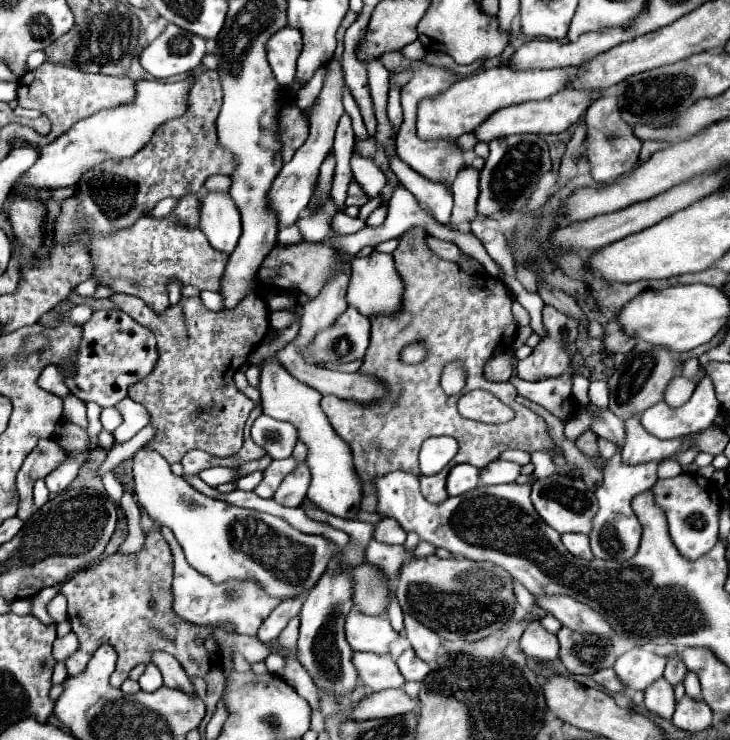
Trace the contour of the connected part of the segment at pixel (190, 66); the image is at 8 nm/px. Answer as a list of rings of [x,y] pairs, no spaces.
[[[170,23],[138,57],[140,65],[156,79],[194,71],[206,53],[206,39]]]

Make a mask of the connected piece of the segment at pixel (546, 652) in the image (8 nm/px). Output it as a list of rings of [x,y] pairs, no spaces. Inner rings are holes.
[[[532,621],[520,639],[522,651],[542,663],[554,661],[558,657],[558,639],[554,633],[548,633],[540,621]]]

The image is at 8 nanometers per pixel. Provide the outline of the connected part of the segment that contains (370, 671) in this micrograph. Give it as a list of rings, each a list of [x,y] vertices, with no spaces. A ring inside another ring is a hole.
[[[354,653],[354,665],[358,669],[360,681],[372,691],[384,691],[404,683],[404,677],[390,653],[382,657],[378,653]]]

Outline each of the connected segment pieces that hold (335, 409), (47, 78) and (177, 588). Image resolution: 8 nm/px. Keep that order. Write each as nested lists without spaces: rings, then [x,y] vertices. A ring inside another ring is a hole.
[[[420,227],[408,229],[406,233],[400,235],[398,247],[394,249],[392,257],[394,257],[394,263],[396,263],[396,271],[398,271],[398,275],[404,283],[402,307],[400,307],[400,311],[396,311],[392,315],[370,317],[372,339],[370,339],[370,347],[366,351],[364,363],[360,367],[360,373],[380,379],[388,389],[386,395],[372,405],[362,405],[362,403],[356,403],[356,401],[340,399],[336,395],[326,395],[322,399],[322,411],[326,413],[330,425],[352,447],[354,467],[364,481],[364,499],[362,499],[362,509],[364,511],[376,511],[376,493],[372,491],[372,479],[376,475],[384,475],[384,473],[390,473],[390,471],[396,471],[396,469],[414,473],[414,475],[420,477],[422,495],[430,503],[442,503],[448,497],[448,493],[446,493],[448,469],[452,469],[458,463],[470,463],[474,467],[484,467],[490,461],[496,461],[506,449],[522,449],[522,451],[528,451],[528,453],[544,451],[544,449],[556,449],[556,445],[554,445],[554,441],[548,433],[546,421],[540,415],[532,413],[530,409],[526,409],[524,405],[518,405],[514,401],[516,399],[516,389],[514,389],[512,383],[490,383],[482,377],[482,367],[486,365],[486,361],[494,353],[498,353],[502,349],[508,349],[508,345],[512,343],[512,339],[516,335],[516,329],[518,329],[516,321],[512,317],[512,301],[514,299],[512,299],[508,287],[488,273],[466,273],[466,271],[460,269],[458,263],[452,263],[452,261],[446,261],[446,259],[438,257],[426,245],[426,237],[428,237],[428,233]],[[414,341],[424,341],[426,343],[428,357],[418,365],[406,365],[406,363],[400,361],[400,351],[402,351],[404,345],[414,343]],[[452,359],[462,359],[464,361],[464,367],[466,367],[466,373],[468,373],[468,381],[466,381],[464,391],[468,391],[468,389],[492,391],[496,397],[500,397],[502,403],[506,403],[508,407],[514,409],[516,417],[508,423],[502,423],[502,425],[484,425],[484,423],[460,417],[460,413],[456,409],[456,403],[458,403],[460,395],[450,397],[440,387],[442,369]],[[434,435],[454,437],[458,441],[460,449],[458,449],[456,457],[440,473],[436,473],[432,477],[424,477],[424,475],[420,475],[420,469],[418,469],[418,451],[420,451],[422,441],[428,439],[428,437],[434,437]]]
[[[42,63],[34,71],[24,73],[18,83],[18,103],[20,107],[40,109],[48,115],[52,129],[46,137],[58,137],[76,121],[94,115],[104,107],[114,107],[120,103],[130,103],[134,99],[134,81],[128,77],[108,77],[108,75],[90,75],[80,69]]]
[[[168,527],[160,529],[164,539],[168,541],[172,555],[174,555],[174,611],[178,617],[196,623],[196,625],[214,625],[218,627],[220,623],[232,623],[236,627],[236,633],[242,635],[256,635],[258,627],[262,621],[276,609],[280,599],[270,597],[264,589],[260,589],[256,583],[246,583],[246,581],[224,581],[224,583],[214,583],[200,571],[188,565],[182,547],[178,545],[174,533]]]

